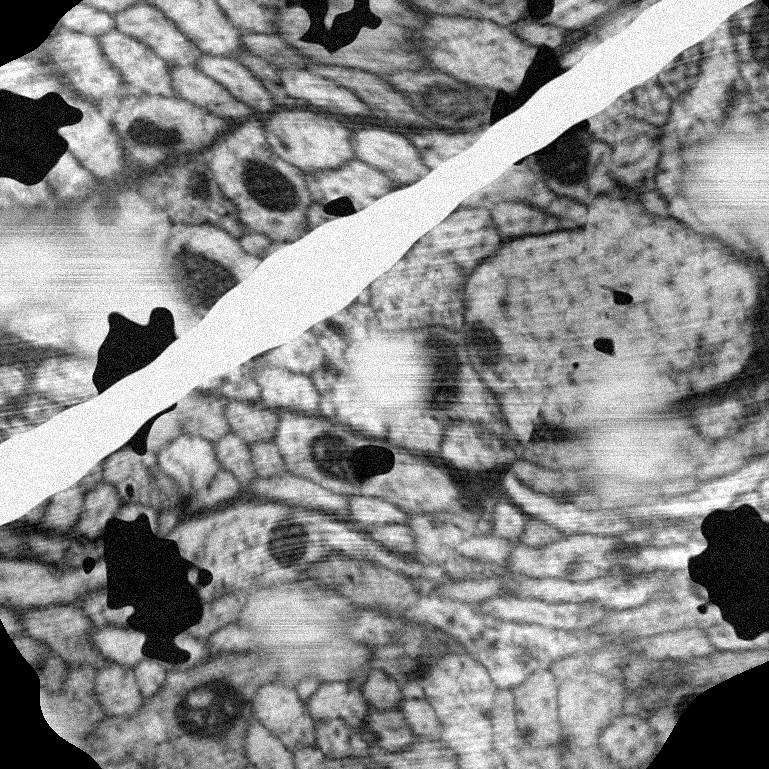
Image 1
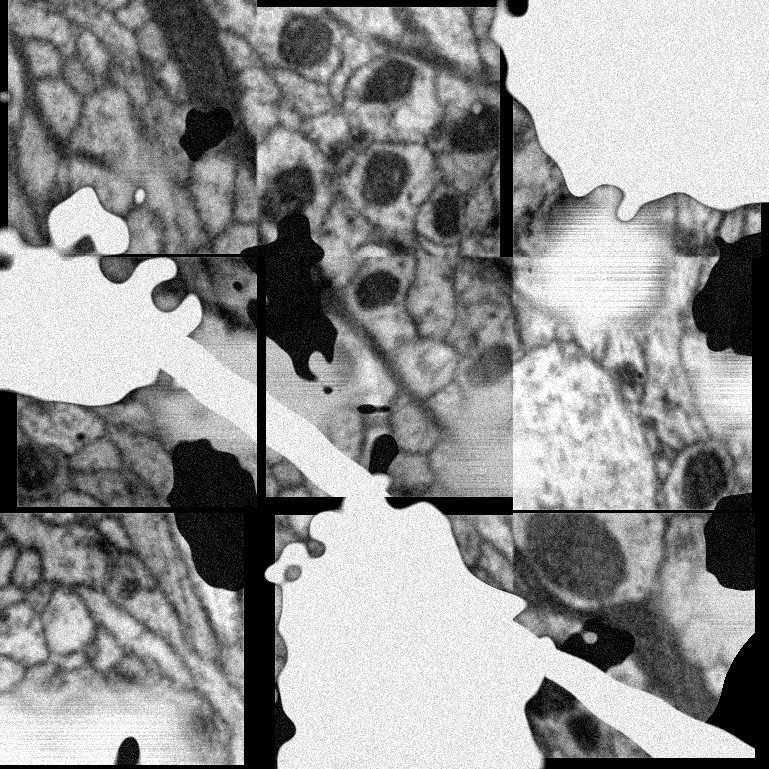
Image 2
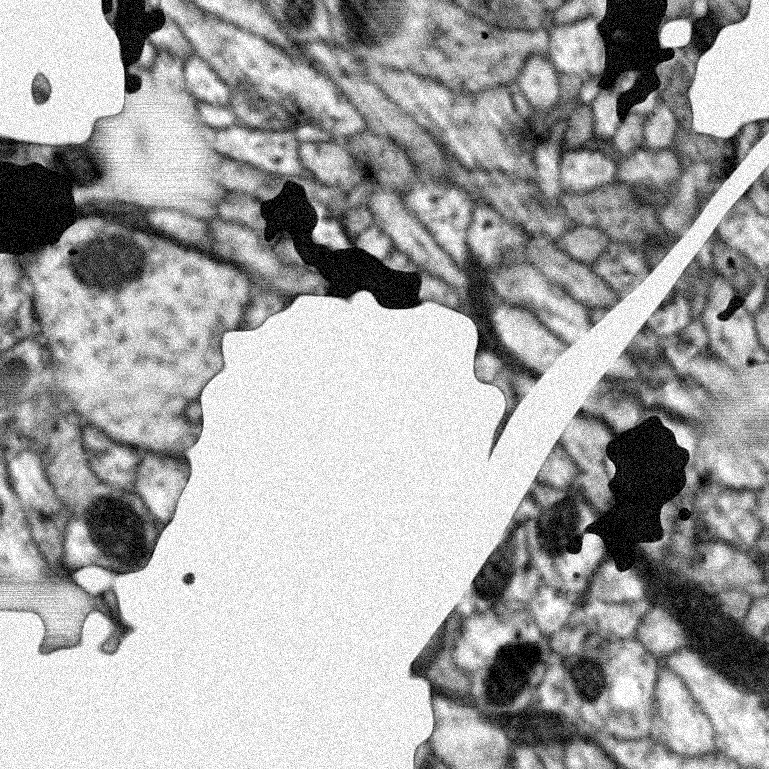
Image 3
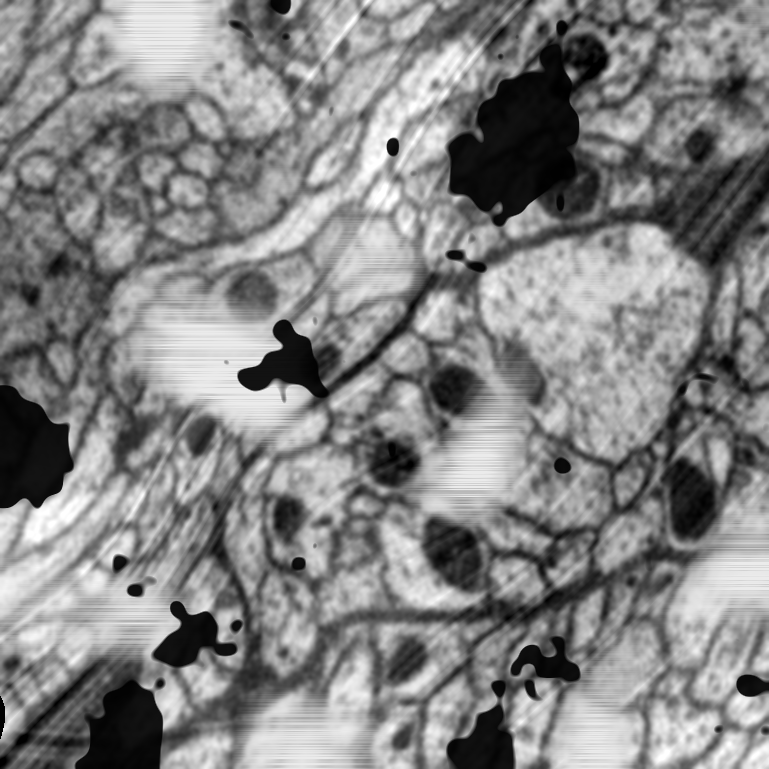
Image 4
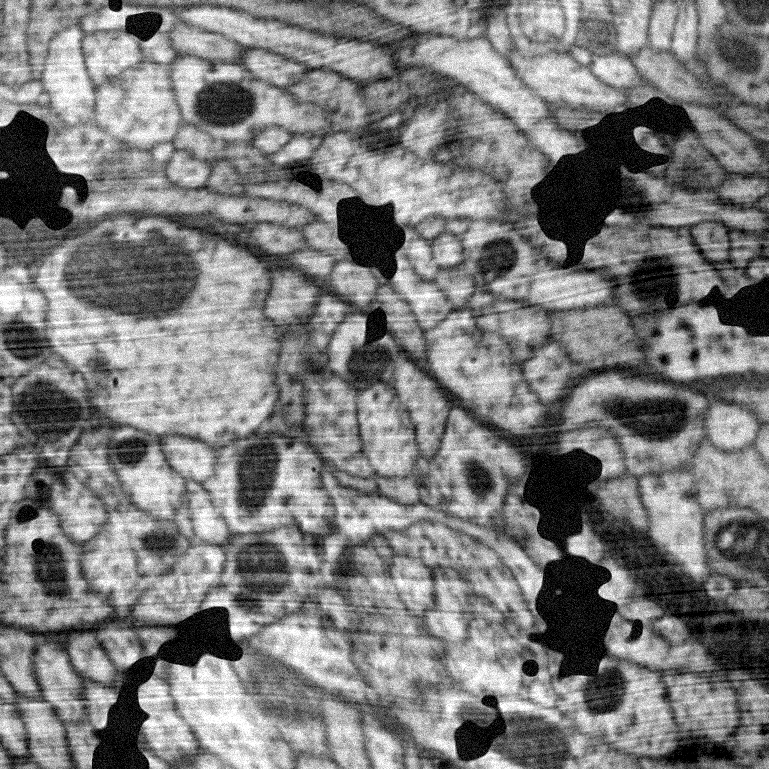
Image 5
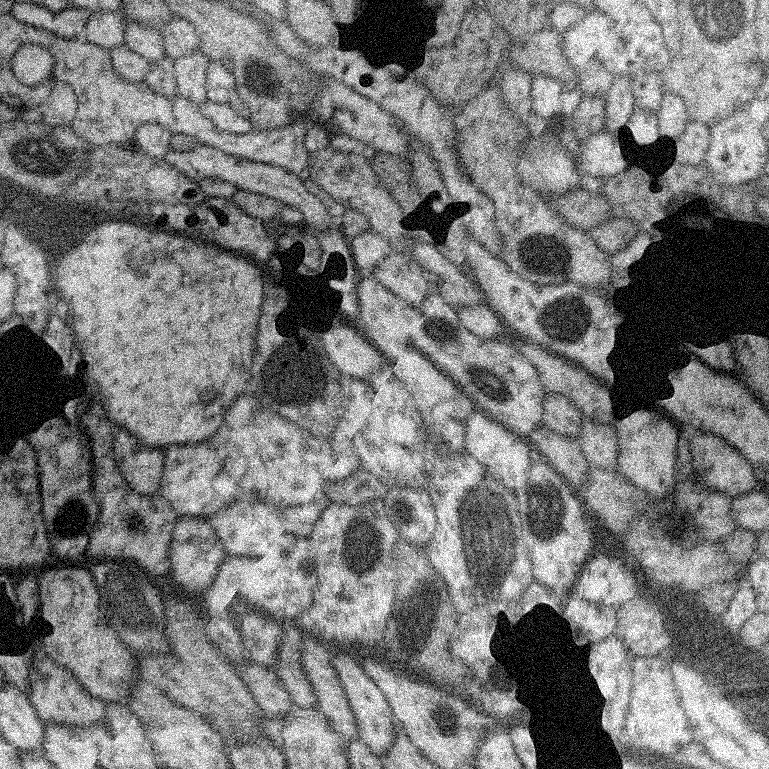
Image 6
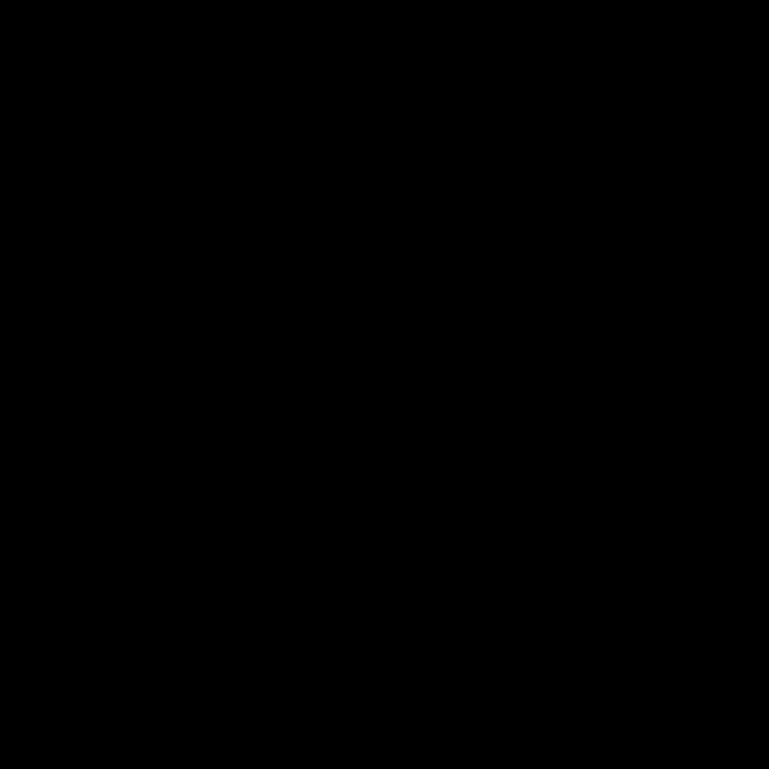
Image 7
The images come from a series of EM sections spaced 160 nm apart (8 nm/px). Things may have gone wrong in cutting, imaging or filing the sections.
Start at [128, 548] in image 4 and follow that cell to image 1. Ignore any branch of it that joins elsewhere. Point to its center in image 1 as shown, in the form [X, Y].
[100, 505]

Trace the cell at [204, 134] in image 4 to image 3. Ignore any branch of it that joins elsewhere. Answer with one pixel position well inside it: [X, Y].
[539, 79]

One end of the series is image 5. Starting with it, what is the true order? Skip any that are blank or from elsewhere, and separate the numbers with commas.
5, 2, 3, 6, 1, 4

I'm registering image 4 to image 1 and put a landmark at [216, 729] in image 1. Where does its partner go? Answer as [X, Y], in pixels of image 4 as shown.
[59, 234]

